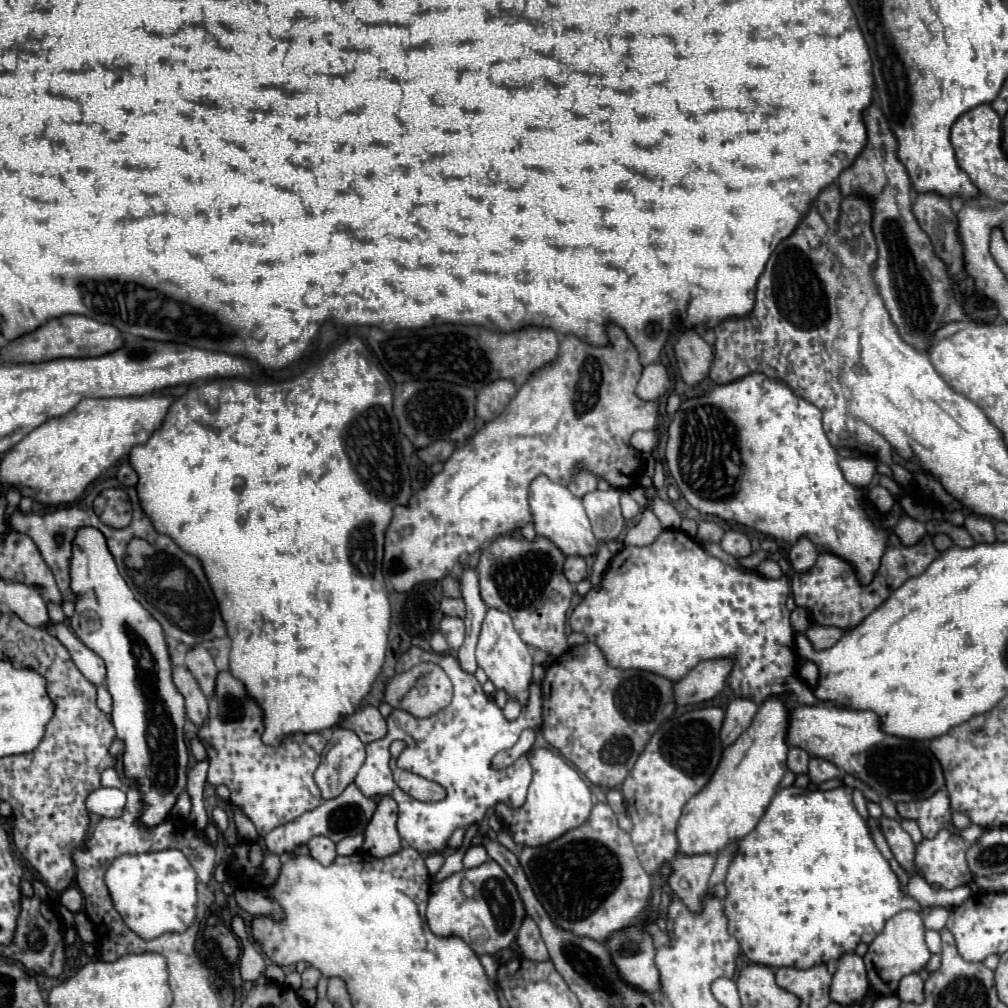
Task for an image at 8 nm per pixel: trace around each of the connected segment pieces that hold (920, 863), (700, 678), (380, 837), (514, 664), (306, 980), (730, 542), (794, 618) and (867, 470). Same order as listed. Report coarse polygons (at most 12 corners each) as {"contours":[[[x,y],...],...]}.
{"contours":[[[950,832],[916,846],[928,884],[968,884],[968,844]],[[706,660],[674,682],[678,706],[714,698],[732,660]],[[384,796],[364,832],[364,852],[384,858],[402,848],[398,804]],[[488,610],[478,666],[520,706],[528,704],[532,648],[506,612]],[[312,966],[302,972],[302,988],[314,988],[320,972]],[[736,530],[722,538],[722,550],[734,558],[750,554],[750,540]],[[796,608],[790,616],[796,632],[806,632],[810,616],[804,608]],[[864,456],[840,458],[850,484],[870,484],[876,464]]]}

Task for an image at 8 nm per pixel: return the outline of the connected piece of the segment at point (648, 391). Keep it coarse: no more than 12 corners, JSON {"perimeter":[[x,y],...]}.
{"perimeter":[[660,362],[644,368],[636,394],[656,400],[670,388],[668,370]]}

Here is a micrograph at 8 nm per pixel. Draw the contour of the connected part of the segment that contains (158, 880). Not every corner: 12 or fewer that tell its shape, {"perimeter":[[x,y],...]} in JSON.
{"perimeter":[[180,850],[118,856],[106,886],[144,940],[184,932],[196,872]]}

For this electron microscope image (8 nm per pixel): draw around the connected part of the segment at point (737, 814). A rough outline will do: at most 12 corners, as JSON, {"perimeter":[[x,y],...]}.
{"perimeter":[[768,698],[678,820],[680,854],[758,824],[786,772],[788,708]]}

